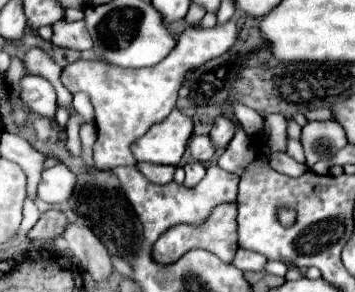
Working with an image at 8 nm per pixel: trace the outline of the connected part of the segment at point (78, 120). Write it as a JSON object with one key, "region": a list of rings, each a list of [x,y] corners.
{"region":[[[79,114],[71,116],[71,118],[69,118],[69,122],[67,122],[67,148],[69,148],[69,152],[71,152],[73,156],[81,156],[79,128],[81,128],[81,124],[83,124],[83,122],[85,122],[85,120],[83,120]]]}

